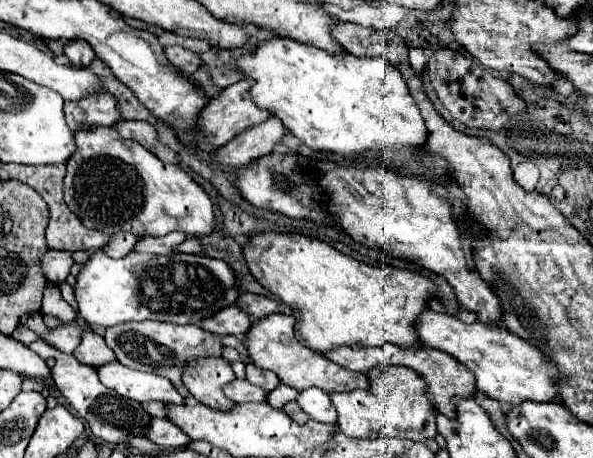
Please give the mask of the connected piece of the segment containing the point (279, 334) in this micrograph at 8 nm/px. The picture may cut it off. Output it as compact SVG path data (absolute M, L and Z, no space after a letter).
M273 313L269 317L261 317L261 321L255 321L249 327L249 333L245 333L245 337L241 337L241 341L247 349L249 363L277 373L277 377L279 377L279 381L283 381L283 385L289 385L297 391L303 391L309 387L319 387L327 393L351 391L357 387L367 389L367 375L347 371L345 367L329 361L321 353L311 351L309 347L299 343L293 333L293 325L295 325L295 319L287 313Z

